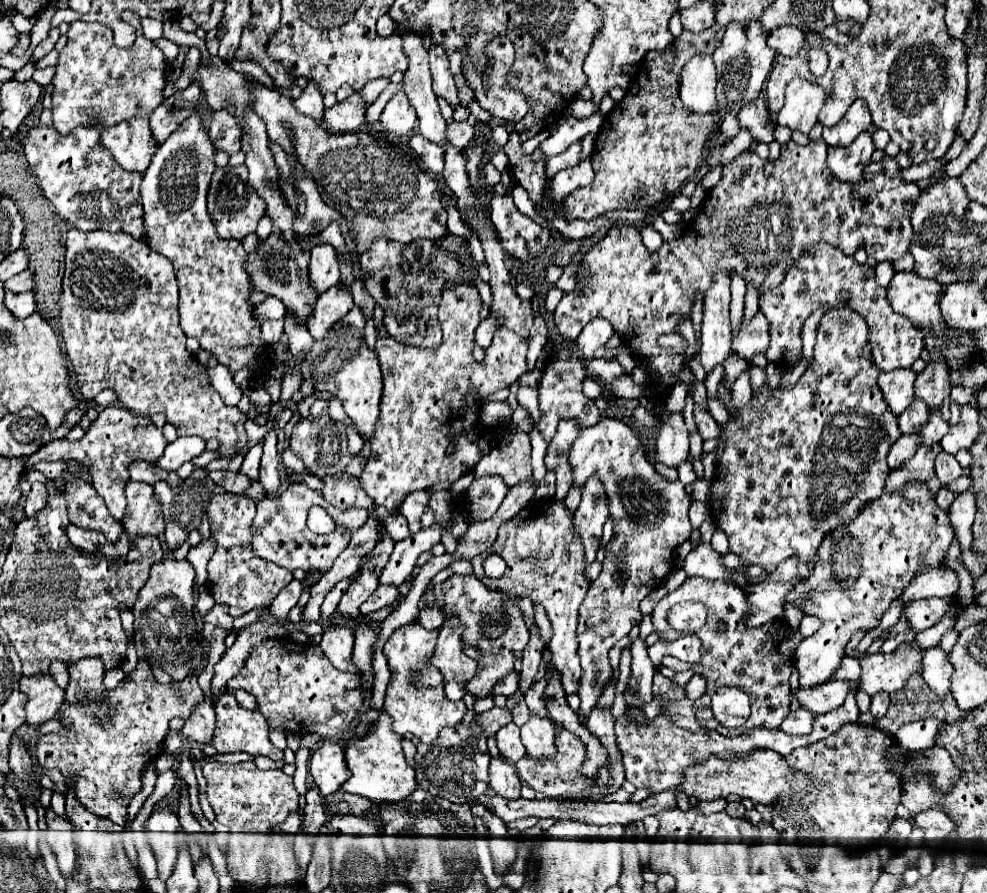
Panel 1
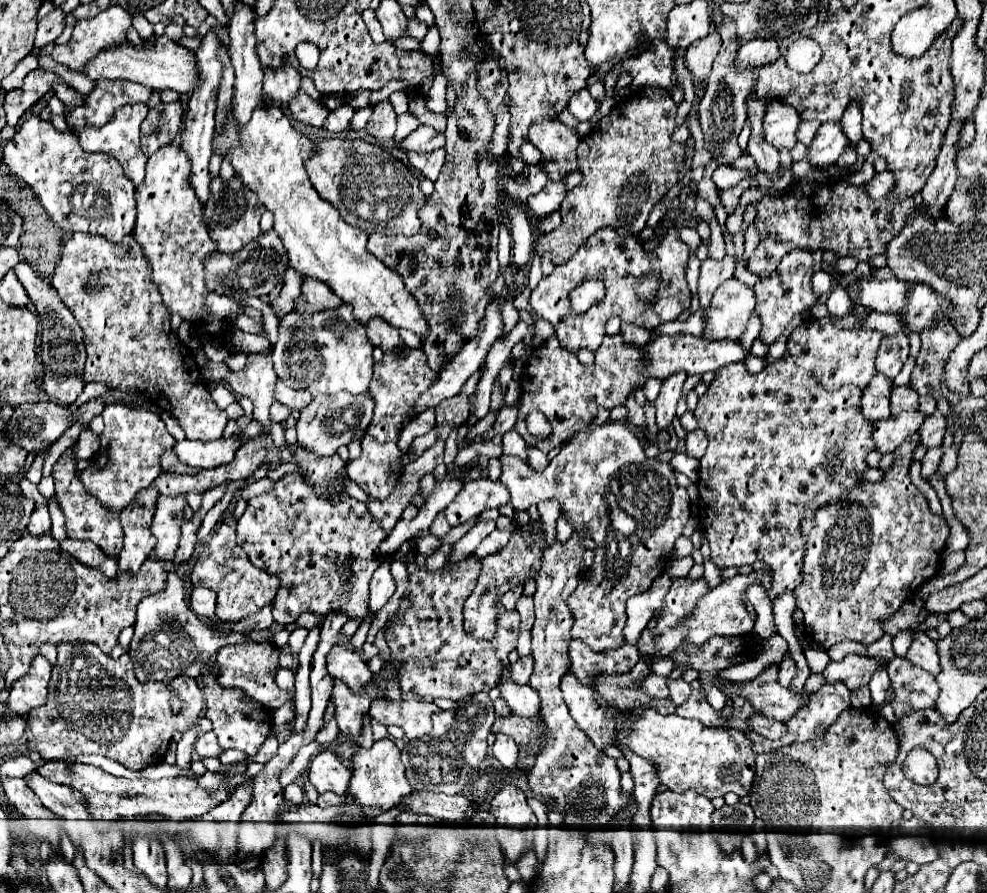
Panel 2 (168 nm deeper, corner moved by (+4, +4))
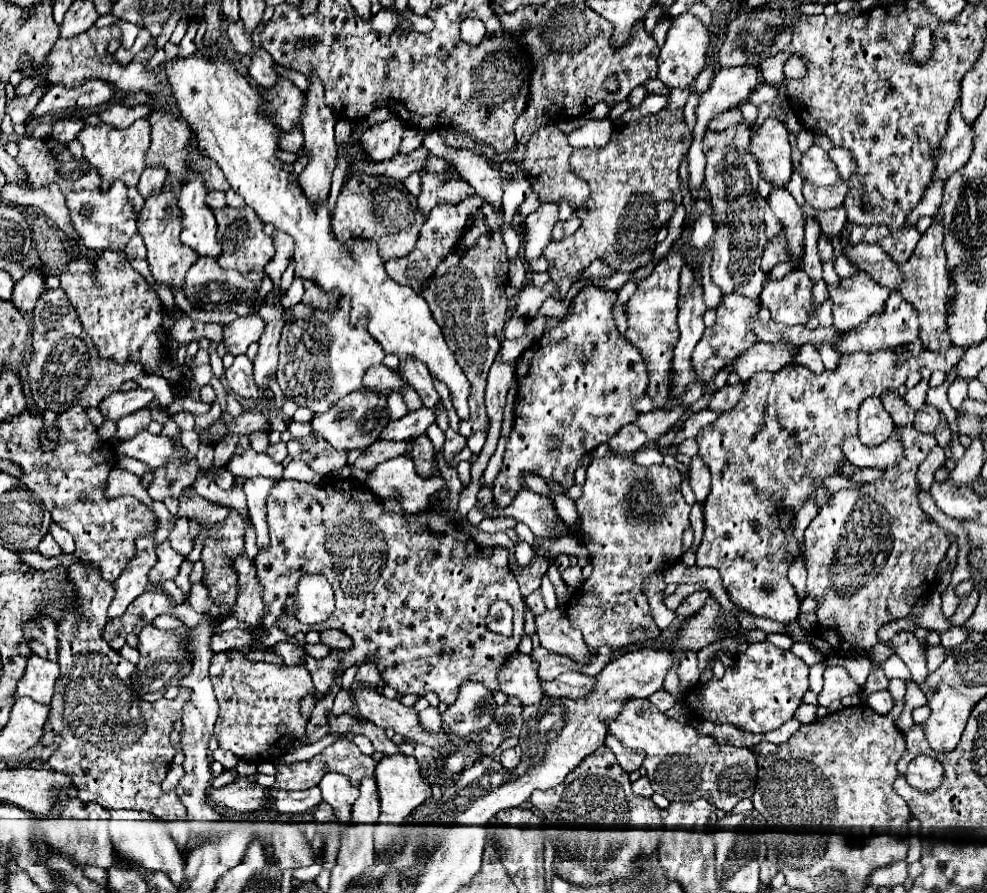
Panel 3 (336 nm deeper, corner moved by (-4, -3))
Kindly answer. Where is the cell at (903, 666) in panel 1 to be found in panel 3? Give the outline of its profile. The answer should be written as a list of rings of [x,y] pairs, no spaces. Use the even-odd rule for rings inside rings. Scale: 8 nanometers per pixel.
[[[840,666],[826,668],[824,672],[824,688],[818,694],[818,704],[820,706],[830,706],[834,700],[842,700],[844,696],[858,694],[860,686],[848,676],[848,672]]]

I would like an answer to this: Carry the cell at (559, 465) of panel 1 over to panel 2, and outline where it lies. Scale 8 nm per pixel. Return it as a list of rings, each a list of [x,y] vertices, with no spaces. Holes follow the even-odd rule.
[[[544,501],[544,503],[538,503],[538,513],[540,513],[540,519],[544,521],[544,529],[546,529],[546,535],[548,535],[548,545],[554,543],[556,539],[556,519],[560,515],[560,505],[558,501]]]

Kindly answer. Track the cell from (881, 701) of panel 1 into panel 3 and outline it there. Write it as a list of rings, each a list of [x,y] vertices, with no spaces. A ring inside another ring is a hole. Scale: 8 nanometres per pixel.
[[[880,690],[880,692],[874,692],[868,696],[868,702],[866,702],[872,710],[876,710],[878,714],[886,714],[892,710],[894,702],[890,698],[890,692],[888,690]]]

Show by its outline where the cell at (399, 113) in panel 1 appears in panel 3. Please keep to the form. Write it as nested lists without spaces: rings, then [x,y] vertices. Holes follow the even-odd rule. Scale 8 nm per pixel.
[[[392,116],[390,120],[374,126],[372,130],[366,130],[362,134],[360,142],[364,144],[366,154],[374,162],[384,162],[384,160],[390,160],[398,154],[402,132],[404,132],[402,122],[396,116]]]

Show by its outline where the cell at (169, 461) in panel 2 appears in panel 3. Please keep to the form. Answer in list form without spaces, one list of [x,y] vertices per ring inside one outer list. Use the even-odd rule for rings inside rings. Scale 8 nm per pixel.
[[[140,432],[136,434],[132,440],[118,440],[116,442],[116,452],[120,452],[120,456],[130,456],[136,458],[144,464],[148,464],[152,470],[156,470],[158,466],[162,466],[166,462],[166,458],[174,452],[170,438],[166,436],[154,436],[150,432]]]

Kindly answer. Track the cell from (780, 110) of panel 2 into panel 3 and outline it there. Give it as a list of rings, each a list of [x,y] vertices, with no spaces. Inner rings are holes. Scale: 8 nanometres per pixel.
[[[768,118],[752,134],[748,152],[758,164],[762,180],[774,186],[786,186],[792,176],[792,148],[788,144],[788,130],[780,120]]]

